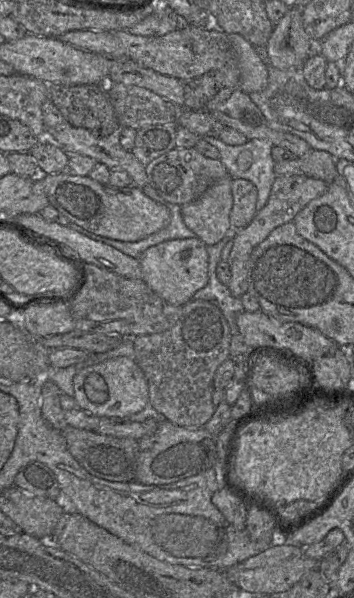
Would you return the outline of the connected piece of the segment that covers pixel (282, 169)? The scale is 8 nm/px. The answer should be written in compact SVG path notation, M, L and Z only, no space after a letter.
M311 148L307 153L291 160L275 162L274 171L280 175L301 175L317 178L327 184L337 178L335 158L328 152Z

